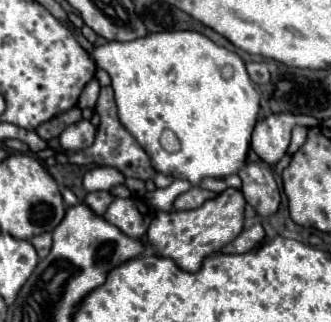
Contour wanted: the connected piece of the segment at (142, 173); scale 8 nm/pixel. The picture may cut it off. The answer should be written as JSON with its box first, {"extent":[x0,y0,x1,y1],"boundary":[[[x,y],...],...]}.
{"extent":[69,87,155,179],"boundary":[[[103,87],[101,89],[101,95],[99,95],[99,101],[95,105],[99,117],[101,117],[101,125],[97,129],[97,137],[95,137],[95,143],[81,151],[81,153],[73,153],[69,155],[69,161],[75,163],[75,165],[103,165],[103,167],[115,167],[123,173],[123,177],[135,177],[135,179],[151,179],[155,175],[153,167],[151,167],[151,161],[147,157],[147,153],[141,149],[141,145],[135,141],[135,137],[131,133],[125,131],[125,127],[119,123],[119,117],[117,117],[117,105],[115,105],[115,99],[113,99],[113,89],[111,87]]]}

